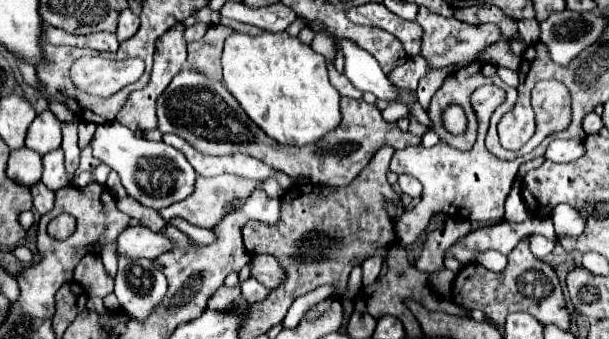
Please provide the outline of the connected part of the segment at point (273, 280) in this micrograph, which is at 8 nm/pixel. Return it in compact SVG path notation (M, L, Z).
M255 254L255 256L251 256L249 266L251 266L251 276L261 280L261 284L265 288L275 288L281 282L281 278L283 278L281 266L269 254Z

